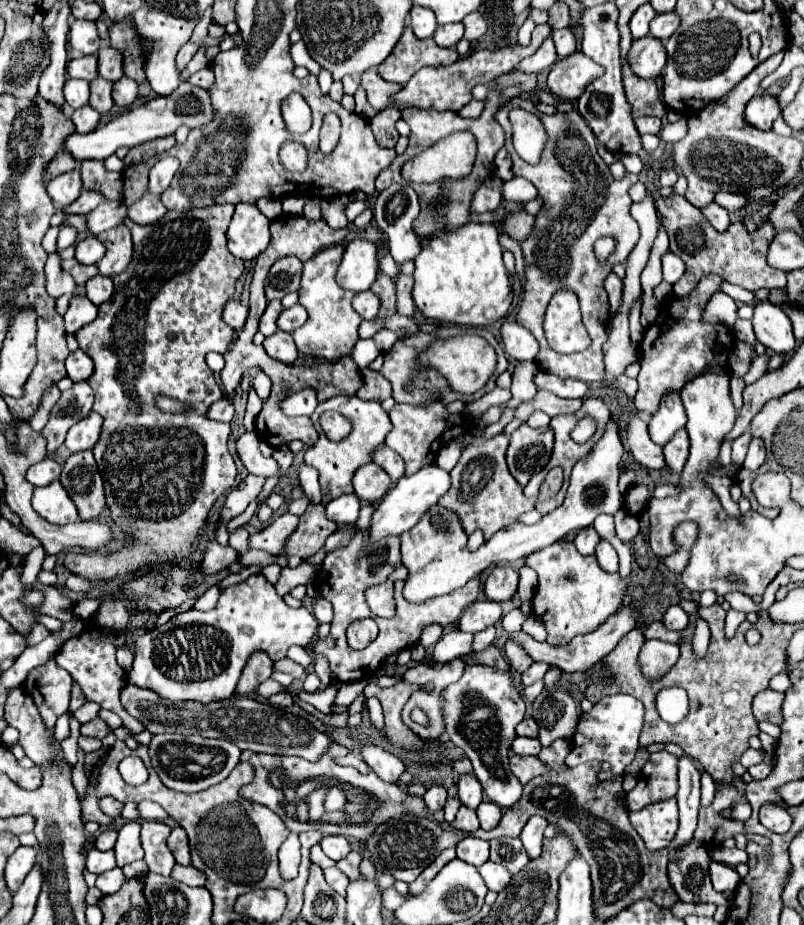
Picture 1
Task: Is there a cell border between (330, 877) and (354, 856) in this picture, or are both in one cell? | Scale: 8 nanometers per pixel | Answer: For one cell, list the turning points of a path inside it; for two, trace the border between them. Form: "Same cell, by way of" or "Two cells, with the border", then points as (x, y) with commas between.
Two cells, with the border (336, 866), (350, 879), (350, 882)

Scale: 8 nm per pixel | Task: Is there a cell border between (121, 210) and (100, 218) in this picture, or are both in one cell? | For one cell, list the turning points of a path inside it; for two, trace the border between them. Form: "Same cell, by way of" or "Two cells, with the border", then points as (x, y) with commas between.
Same cell, by way of (111, 213)

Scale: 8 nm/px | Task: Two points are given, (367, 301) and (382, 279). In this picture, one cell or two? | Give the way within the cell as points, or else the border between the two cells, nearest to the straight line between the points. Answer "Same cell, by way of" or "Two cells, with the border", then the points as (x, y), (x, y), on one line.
Two cells, with the border (370, 290), (381, 300), (377, 318)

